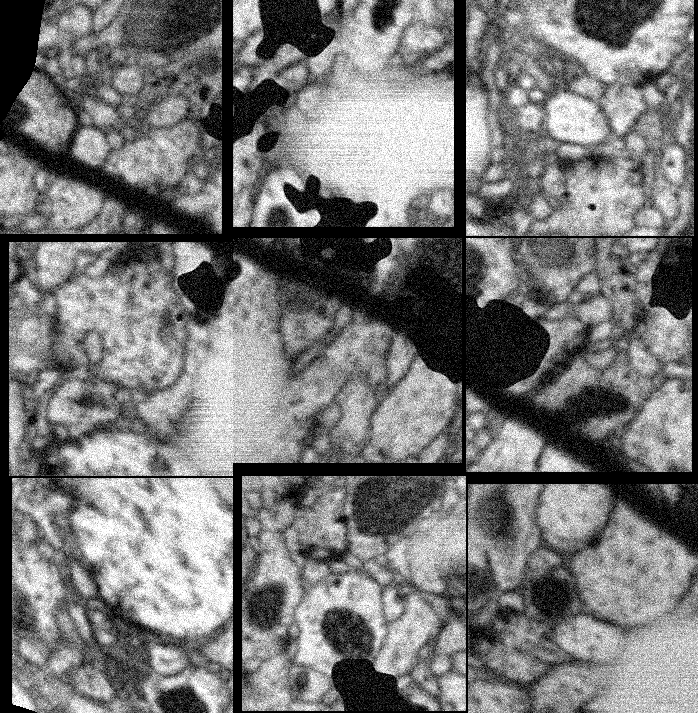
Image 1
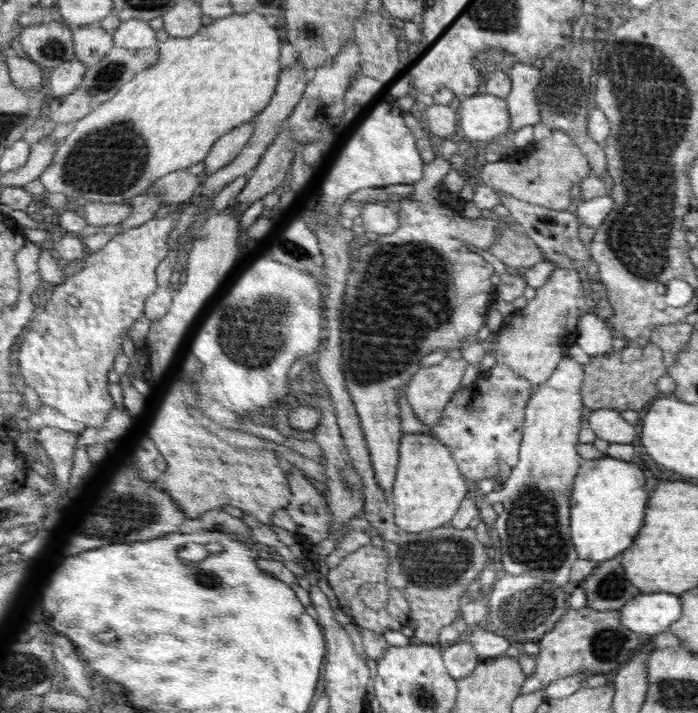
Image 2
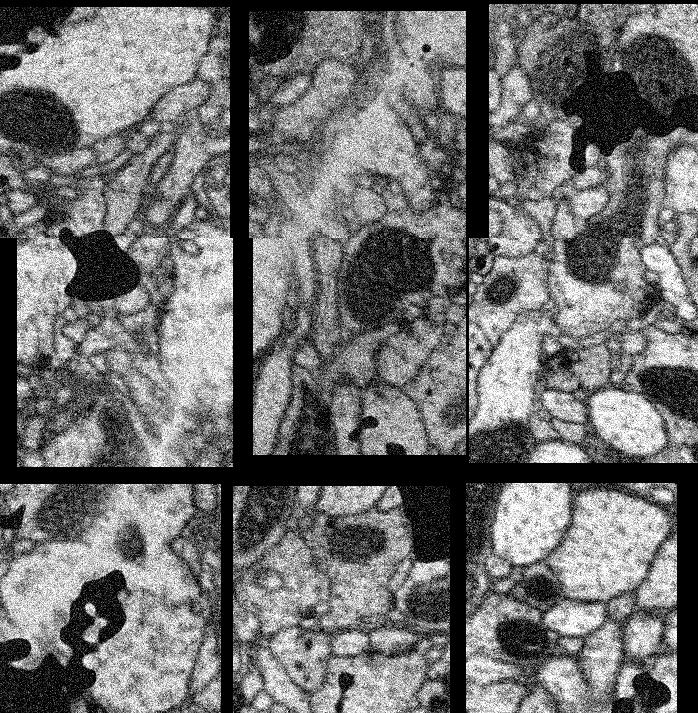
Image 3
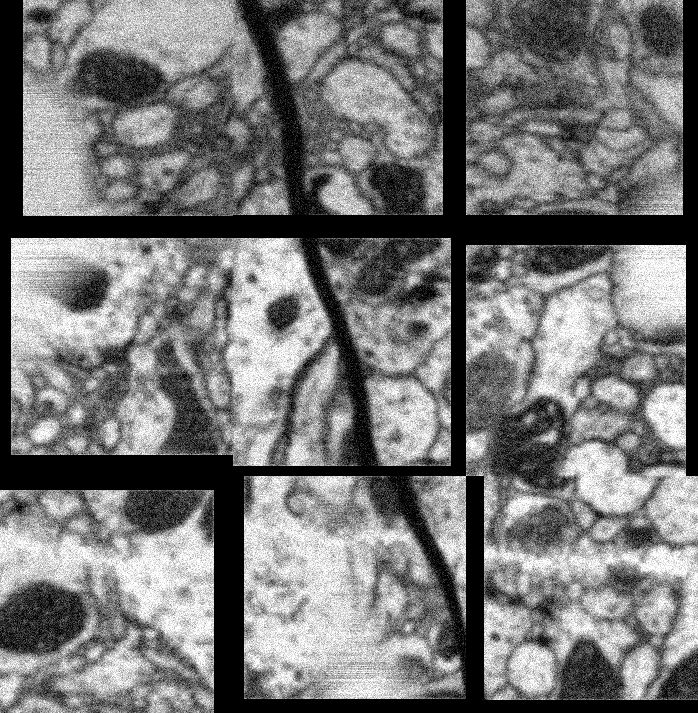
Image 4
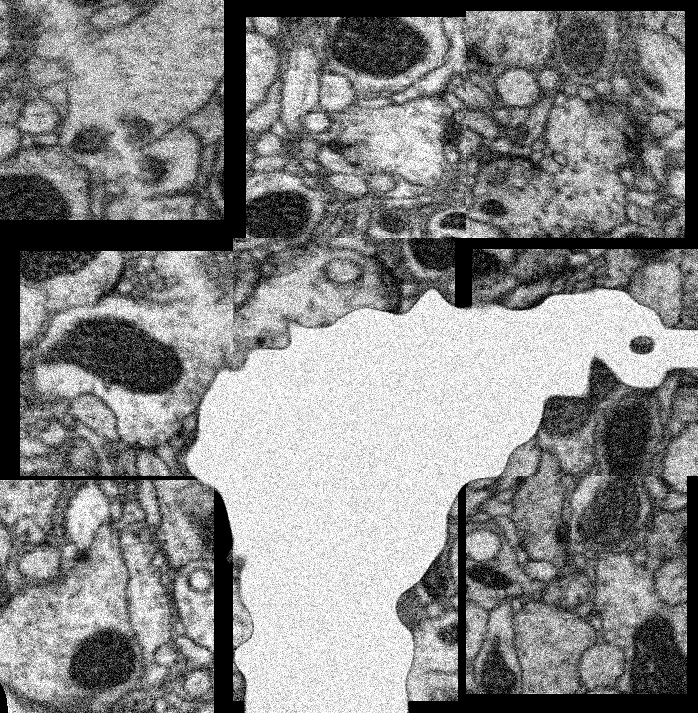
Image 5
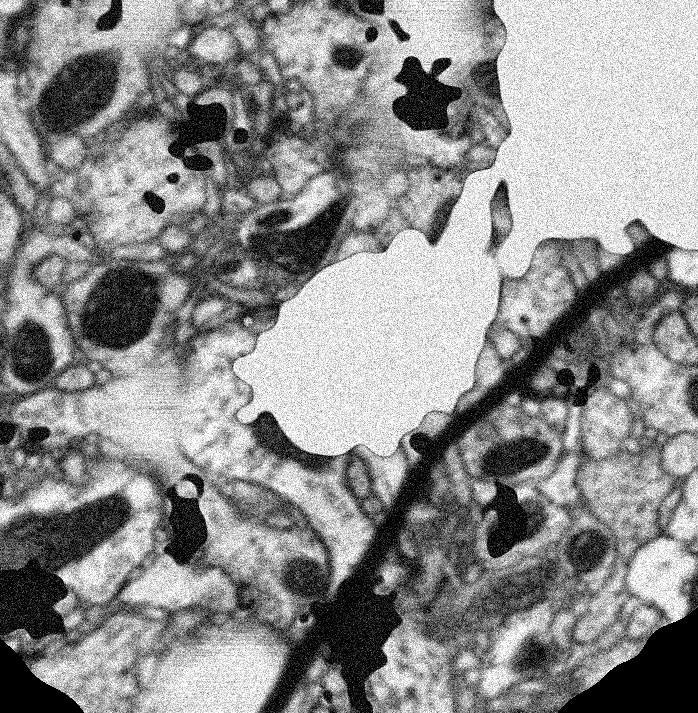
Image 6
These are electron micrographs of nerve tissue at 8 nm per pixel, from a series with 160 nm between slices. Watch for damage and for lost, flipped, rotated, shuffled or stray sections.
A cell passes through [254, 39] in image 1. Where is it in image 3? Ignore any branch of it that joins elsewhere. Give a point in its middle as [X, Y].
[181, 99]

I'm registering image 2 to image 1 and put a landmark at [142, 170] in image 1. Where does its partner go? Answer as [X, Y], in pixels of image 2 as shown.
[116, 285]

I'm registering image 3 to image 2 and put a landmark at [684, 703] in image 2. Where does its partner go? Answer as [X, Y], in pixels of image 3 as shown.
[596, 710]

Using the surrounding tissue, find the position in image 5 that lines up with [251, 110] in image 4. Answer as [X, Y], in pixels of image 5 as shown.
[314, 189]

